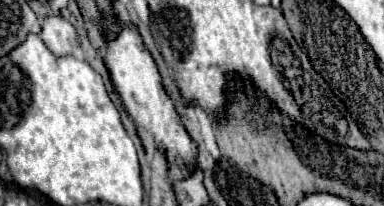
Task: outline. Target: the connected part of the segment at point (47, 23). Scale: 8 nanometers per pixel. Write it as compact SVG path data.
M49 16L43 20L41 40L55 56L71 56L79 48L77 30L63 16Z

